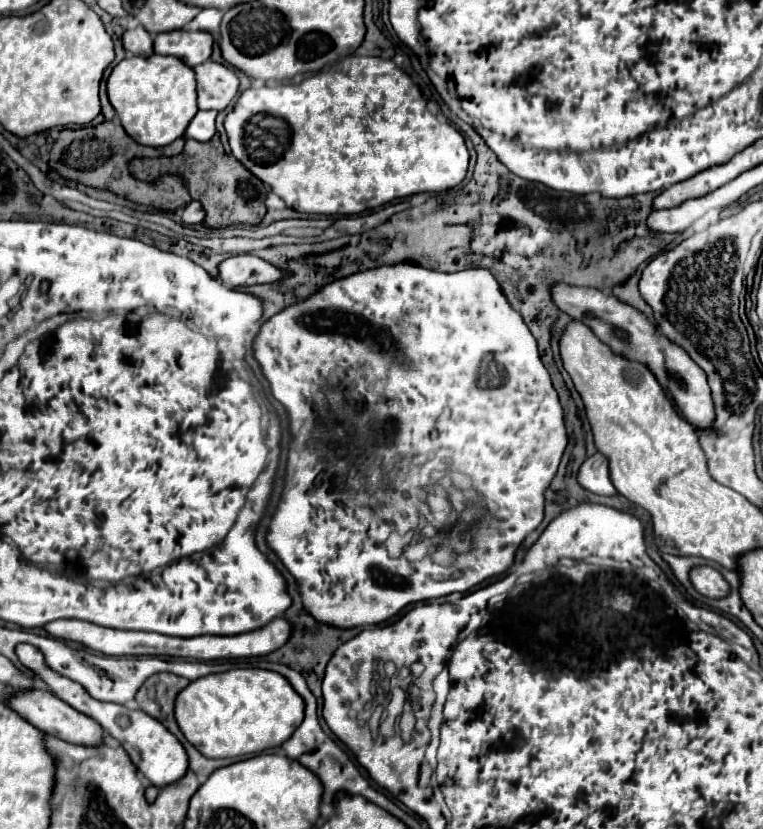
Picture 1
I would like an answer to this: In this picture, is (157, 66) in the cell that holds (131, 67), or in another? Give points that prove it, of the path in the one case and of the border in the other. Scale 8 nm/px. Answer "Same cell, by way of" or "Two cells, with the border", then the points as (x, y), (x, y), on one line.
Same cell, by way of (135, 74)

